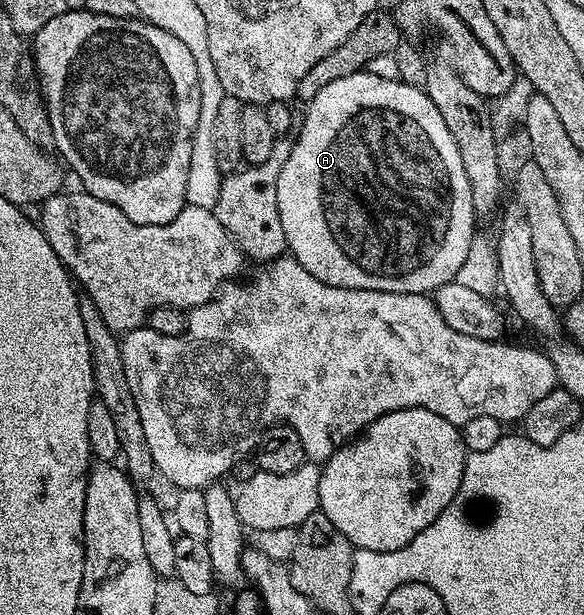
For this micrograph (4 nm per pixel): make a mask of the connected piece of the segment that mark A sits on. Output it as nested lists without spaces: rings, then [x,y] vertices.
[[[361,72],[350,76],[342,76],[342,80],[334,80],[334,84],[326,84],[326,88],[322,88],[322,92],[318,92],[318,96],[314,96],[314,100],[307,103],[305,110],[308,111],[304,114],[304,123],[300,126],[300,135],[294,138],[290,156],[286,160],[286,164],[282,164],[282,172],[278,176],[278,216],[282,216],[282,232],[286,232],[291,257],[297,258],[302,264],[302,268],[306,268],[306,272],[310,272],[318,280],[322,280],[331,286],[341,286],[351,290],[381,290],[382,292],[394,292],[395,294],[428,294],[436,291],[442,284],[453,281],[458,268],[462,268],[462,260],[466,260],[466,256],[470,252],[474,241],[472,225],[477,225],[478,219],[472,207],[470,184],[466,180],[466,168],[462,168],[462,156],[458,156],[458,144],[454,144],[454,136],[450,136],[450,128],[446,128],[446,120],[442,120],[442,112],[438,112],[438,108],[434,108],[434,104],[429,100],[423,89],[419,85],[407,86],[404,80],[386,80],[382,76]]]

